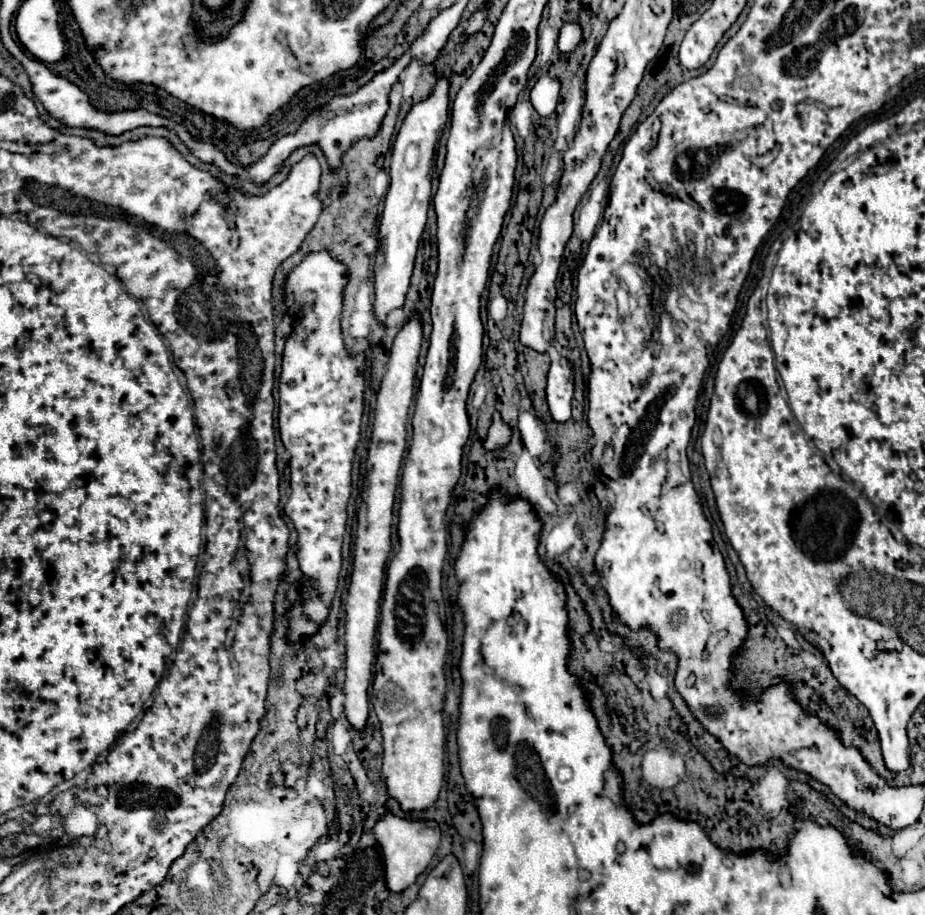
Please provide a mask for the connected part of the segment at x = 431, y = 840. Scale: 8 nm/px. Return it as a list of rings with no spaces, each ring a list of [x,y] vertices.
[[[385,814],[385,818],[375,824],[373,832],[383,850],[385,882],[391,892],[403,892],[405,888],[415,884],[419,874],[427,870],[441,842],[441,832],[439,832],[437,822],[411,822],[393,814]]]

